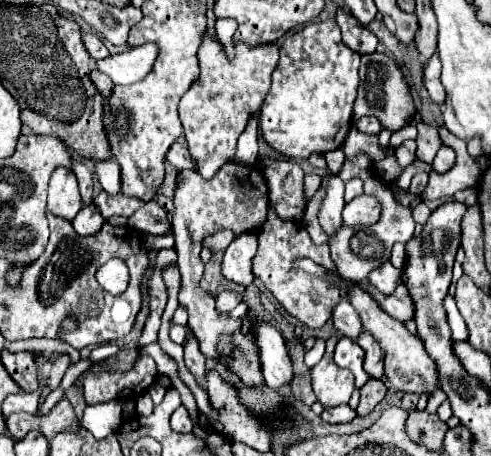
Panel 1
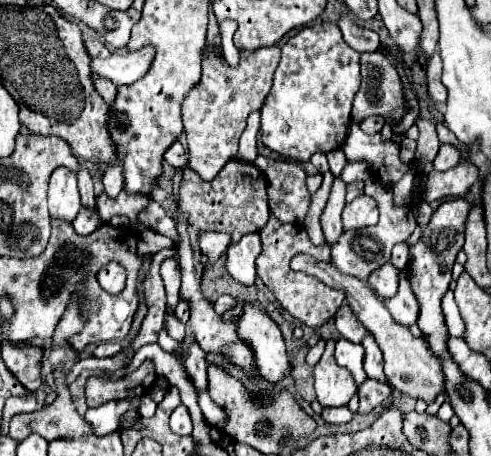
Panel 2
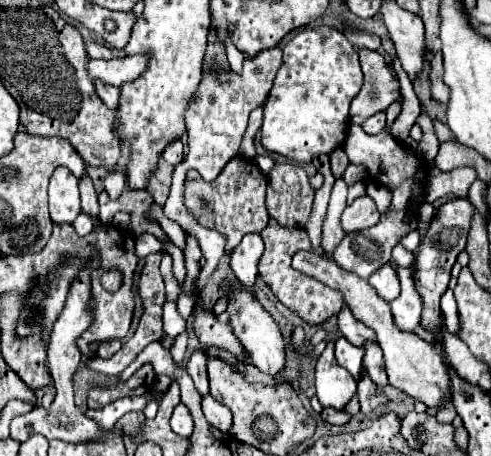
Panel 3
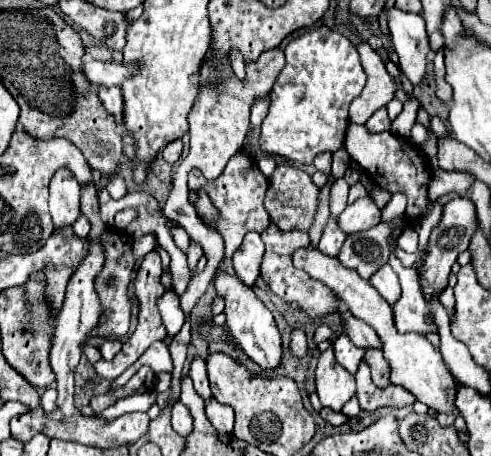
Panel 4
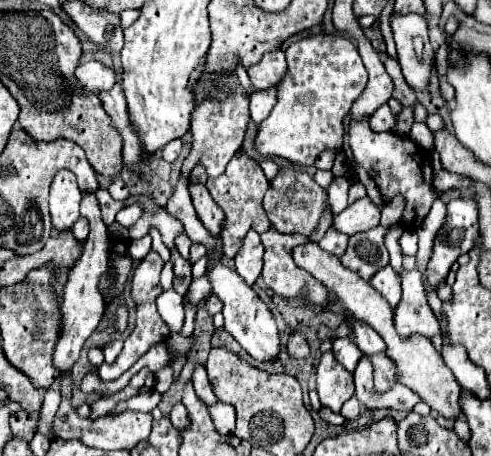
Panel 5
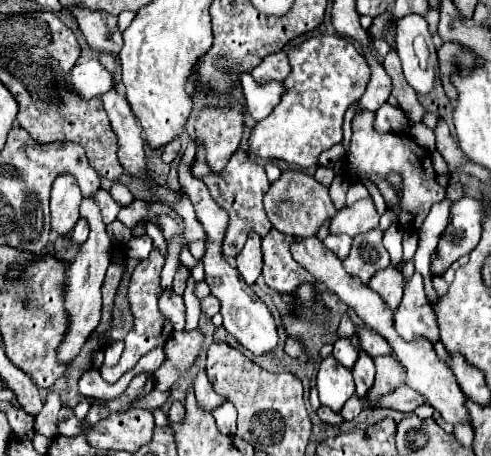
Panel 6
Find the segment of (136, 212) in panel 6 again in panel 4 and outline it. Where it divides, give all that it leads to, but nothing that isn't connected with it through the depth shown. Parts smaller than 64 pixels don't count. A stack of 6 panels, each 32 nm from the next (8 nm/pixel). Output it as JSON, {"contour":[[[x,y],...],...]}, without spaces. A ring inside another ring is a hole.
{"contour":[[[122,210],[114,218],[114,226],[120,230],[126,230],[126,226],[136,218],[136,210]]]}

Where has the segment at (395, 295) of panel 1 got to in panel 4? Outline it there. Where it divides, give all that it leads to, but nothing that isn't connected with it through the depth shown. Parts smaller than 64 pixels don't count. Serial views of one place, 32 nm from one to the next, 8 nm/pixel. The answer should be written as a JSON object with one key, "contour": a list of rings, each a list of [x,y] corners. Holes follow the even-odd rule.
{"contour":[[[392,256],[392,268],[398,272],[402,284],[402,296],[392,304],[398,332],[436,332],[438,330],[436,324],[426,316],[428,306],[420,292],[418,272],[404,268],[394,256]]]}

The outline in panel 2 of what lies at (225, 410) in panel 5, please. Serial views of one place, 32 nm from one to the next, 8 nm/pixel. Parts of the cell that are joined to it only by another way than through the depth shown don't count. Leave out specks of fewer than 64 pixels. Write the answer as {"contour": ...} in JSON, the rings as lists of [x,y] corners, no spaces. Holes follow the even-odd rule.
{"contour":[[[196,390],[196,392],[198,392],[198,402],[202,406],[202,414],[204,414],[206,422],[210,426],[224,428],[226,426],[226,414],[224,414],[224,410],[212,402],[212,398],[208,396],[208,392],[200,392],[200,390]]]}

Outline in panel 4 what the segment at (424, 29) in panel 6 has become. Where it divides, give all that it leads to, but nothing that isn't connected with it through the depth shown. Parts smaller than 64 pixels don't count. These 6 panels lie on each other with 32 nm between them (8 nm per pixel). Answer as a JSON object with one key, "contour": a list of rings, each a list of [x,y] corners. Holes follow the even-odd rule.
{"contour":[[[396,6],[386,8],[386,20],[394,50],[400,58],[400,68],[416,86],[426,74],[426,58],[430,52],[426,24],[420,14],[400,12]]]}

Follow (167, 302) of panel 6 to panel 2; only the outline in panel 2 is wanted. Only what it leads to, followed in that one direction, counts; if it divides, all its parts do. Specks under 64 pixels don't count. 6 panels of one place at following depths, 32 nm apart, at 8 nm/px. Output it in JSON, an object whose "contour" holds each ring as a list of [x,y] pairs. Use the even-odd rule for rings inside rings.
{"contour":[[[166,314],[166,324],[168,324],[168,334],[176,342],[182,342],[184,340],[184,334],[186,334],[186,326],[182,322],[178,322],[174,314]]]}

